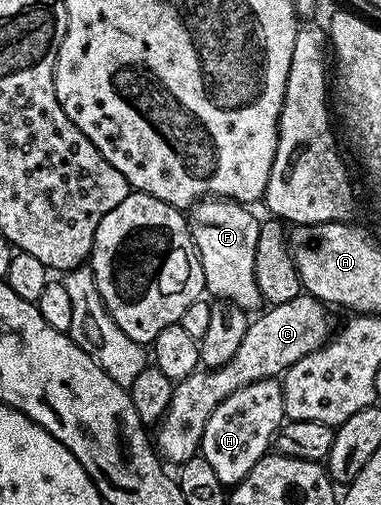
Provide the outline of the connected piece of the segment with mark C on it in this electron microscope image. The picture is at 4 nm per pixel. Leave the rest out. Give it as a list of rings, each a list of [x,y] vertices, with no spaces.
[[[302,294],[291,298],[291,302],[266,307],[258,320],[250,319],[247,334],[243,334],[243,343],[239,345],[239,350],[235,350],[231,362],[218,368],[192,372],[187,378],[174,383],[171,402],[155,428],[158,453],[174,466],[185,464],[192,456],[198,455],[207,418],[211,418],[215,406],[219,406],[227,394],[235,394],[235,390],[251,382],[280,377],[292,364],[299,362],[299,358],[323,347],[331,336],[329,312],[330,309],[320,300]]]

